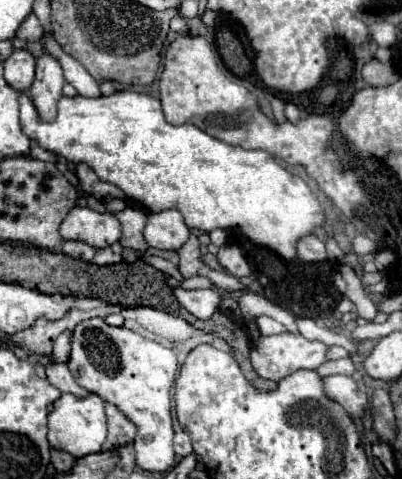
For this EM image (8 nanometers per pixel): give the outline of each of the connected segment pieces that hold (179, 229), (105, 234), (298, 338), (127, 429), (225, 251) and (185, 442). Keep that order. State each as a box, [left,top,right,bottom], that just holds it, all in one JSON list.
[[144,209,190,251],[58,205,120,249],[250,333,326,381],[106,403,136,447],[218,245,250,277],[174,431,192,457]]

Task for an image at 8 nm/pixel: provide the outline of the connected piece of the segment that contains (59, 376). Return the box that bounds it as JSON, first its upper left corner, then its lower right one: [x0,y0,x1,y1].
[45,362,88,397]

